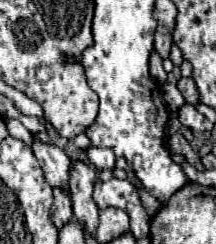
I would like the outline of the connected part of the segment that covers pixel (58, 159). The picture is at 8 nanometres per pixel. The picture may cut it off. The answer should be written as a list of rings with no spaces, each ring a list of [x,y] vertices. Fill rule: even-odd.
[[[33,143],[33,153],[43,169],[45,181],[51,187],[59,187],[65,193],[69,193],[69,169],[71,169],[71,159],[67,153],[51,143]]]

